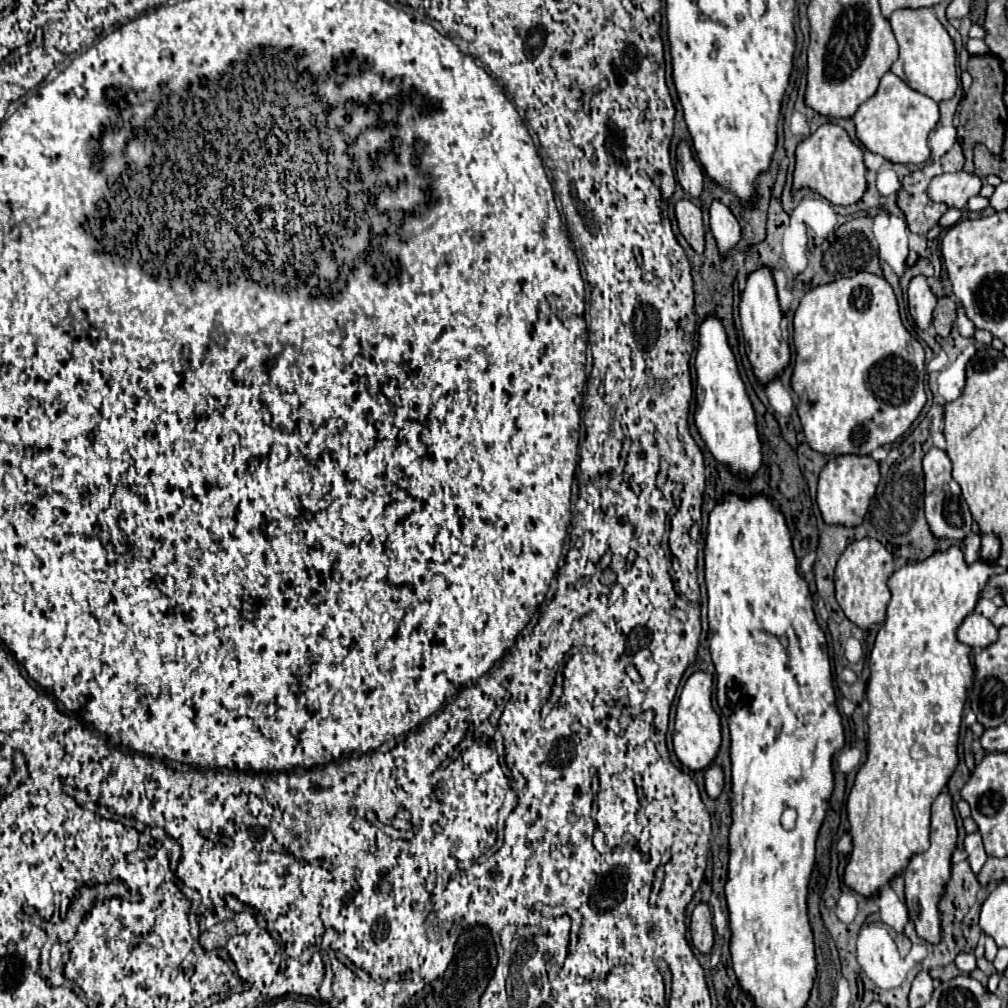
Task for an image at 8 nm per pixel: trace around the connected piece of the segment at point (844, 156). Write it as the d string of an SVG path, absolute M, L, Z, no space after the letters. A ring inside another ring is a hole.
M824 123L804 141L800 141L796 147L792 193L800 189L812 189L834 205L854 205L862 199L866 191L866 167L862 161L862 149L850 141L848 133L842 127Z

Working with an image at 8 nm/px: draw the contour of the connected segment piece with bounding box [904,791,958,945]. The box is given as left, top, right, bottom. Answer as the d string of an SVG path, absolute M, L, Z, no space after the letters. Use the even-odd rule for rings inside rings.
M942 791L938 799L932 803L932 831L930 831L930 849L922 855L910 859L904 879L906 879L906 907L910 913L910 921L916 925L916 933L920 939L936 945L942 941L942 913L938 909L940 899L946 893L950 881L950 857L956 847L956 819L952 811L952 799L948 791Z

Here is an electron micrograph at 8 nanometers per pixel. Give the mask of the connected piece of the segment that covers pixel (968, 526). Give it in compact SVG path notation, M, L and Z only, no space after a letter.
M932 447L924 459L922 459L922 471L924 471L924 513L926 513L926 521L930 525L930 531L936 539L962 539L972 531L972 515L968 505L962 499L960 487L958 483L952 479L950 475L952 463L948 459L948 455L938 449Z

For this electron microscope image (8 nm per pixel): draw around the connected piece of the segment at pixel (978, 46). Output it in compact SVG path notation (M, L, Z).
M968 39L968 43L966 43L966 49L968 49L968 53L970 53L972 57L982 57L982 55L990 53L988 45L986 45L982 39Z

